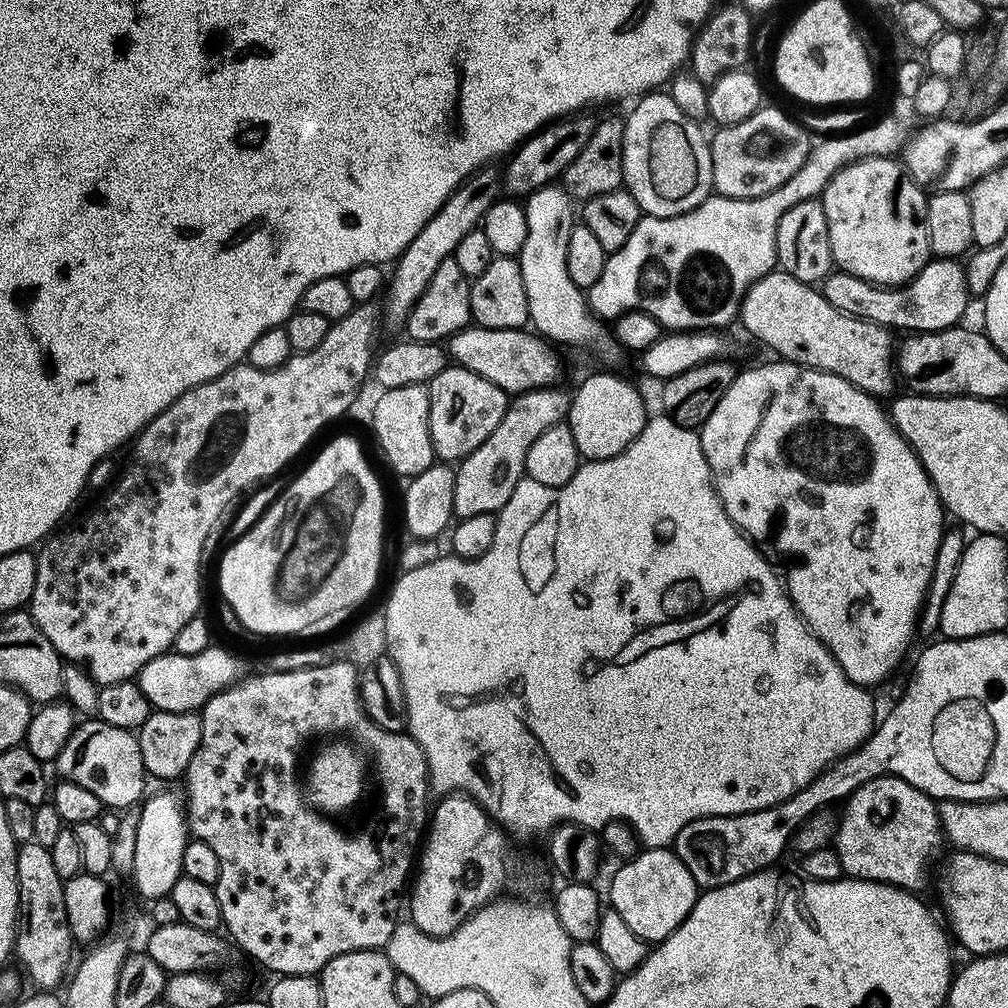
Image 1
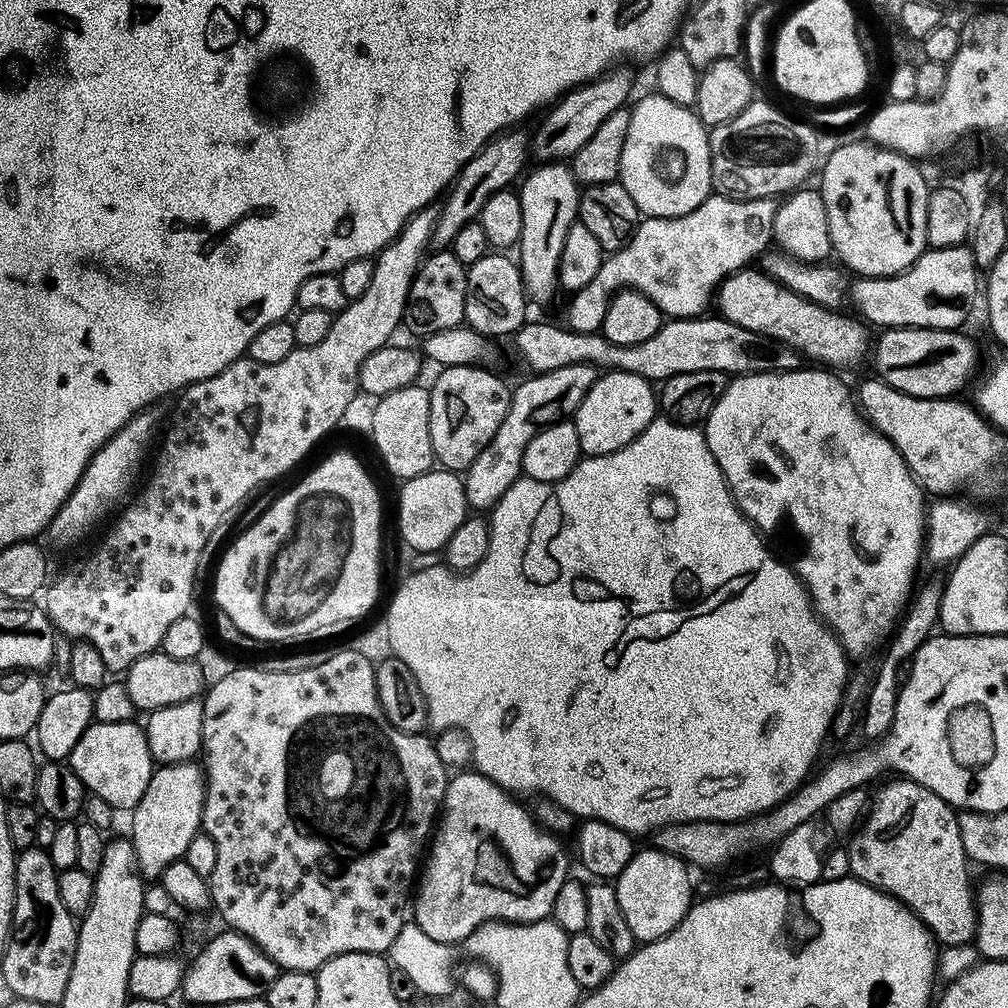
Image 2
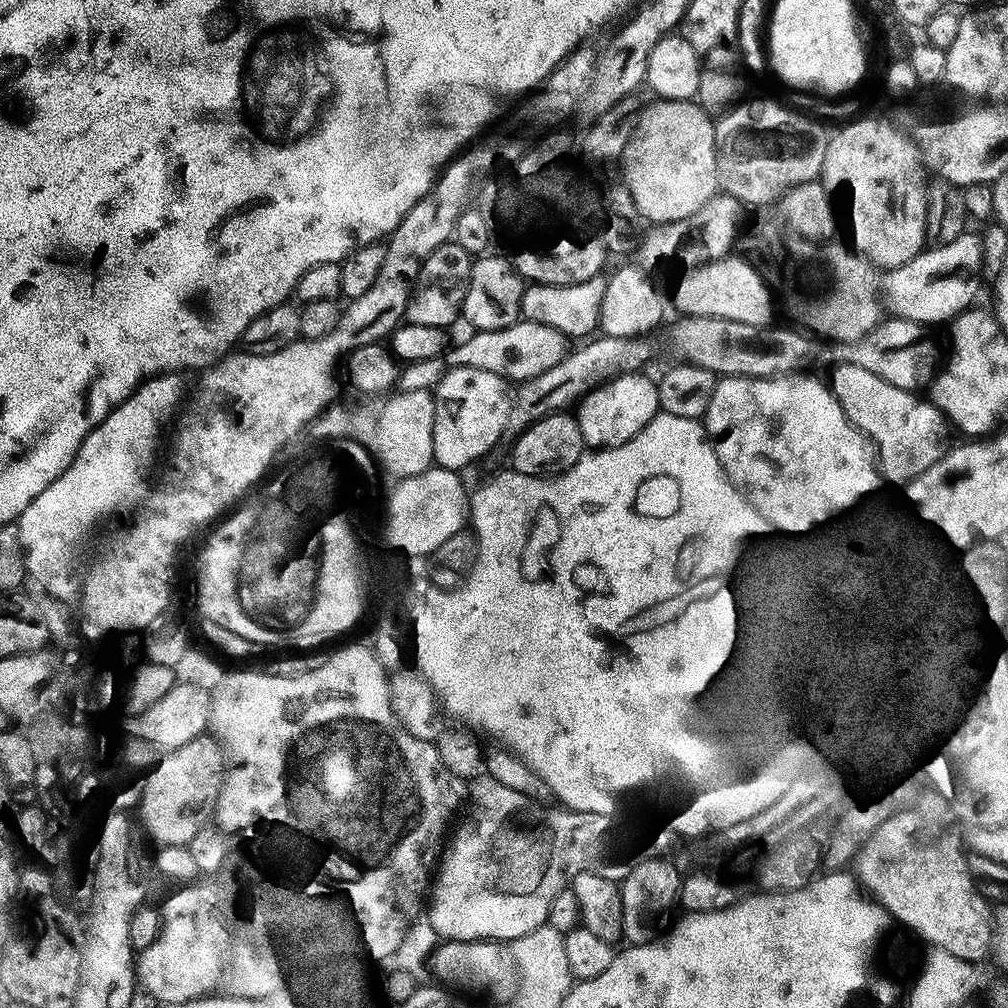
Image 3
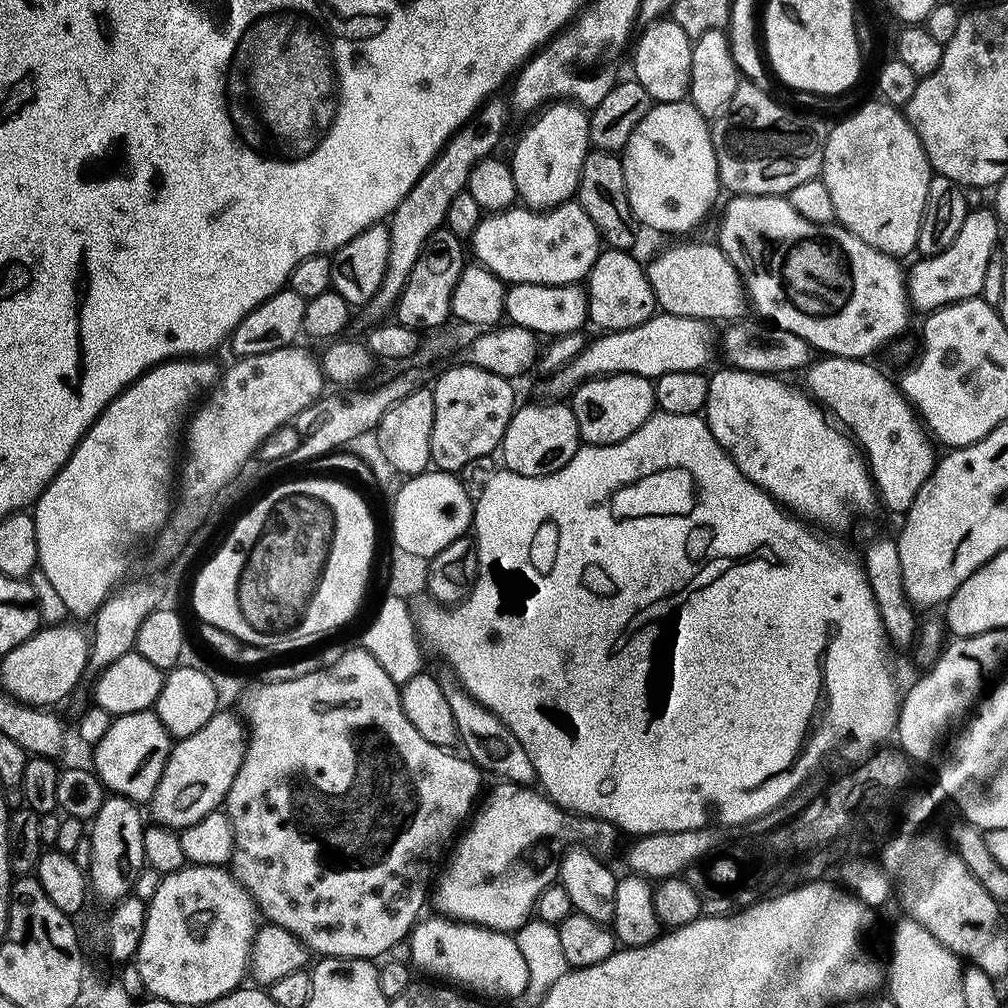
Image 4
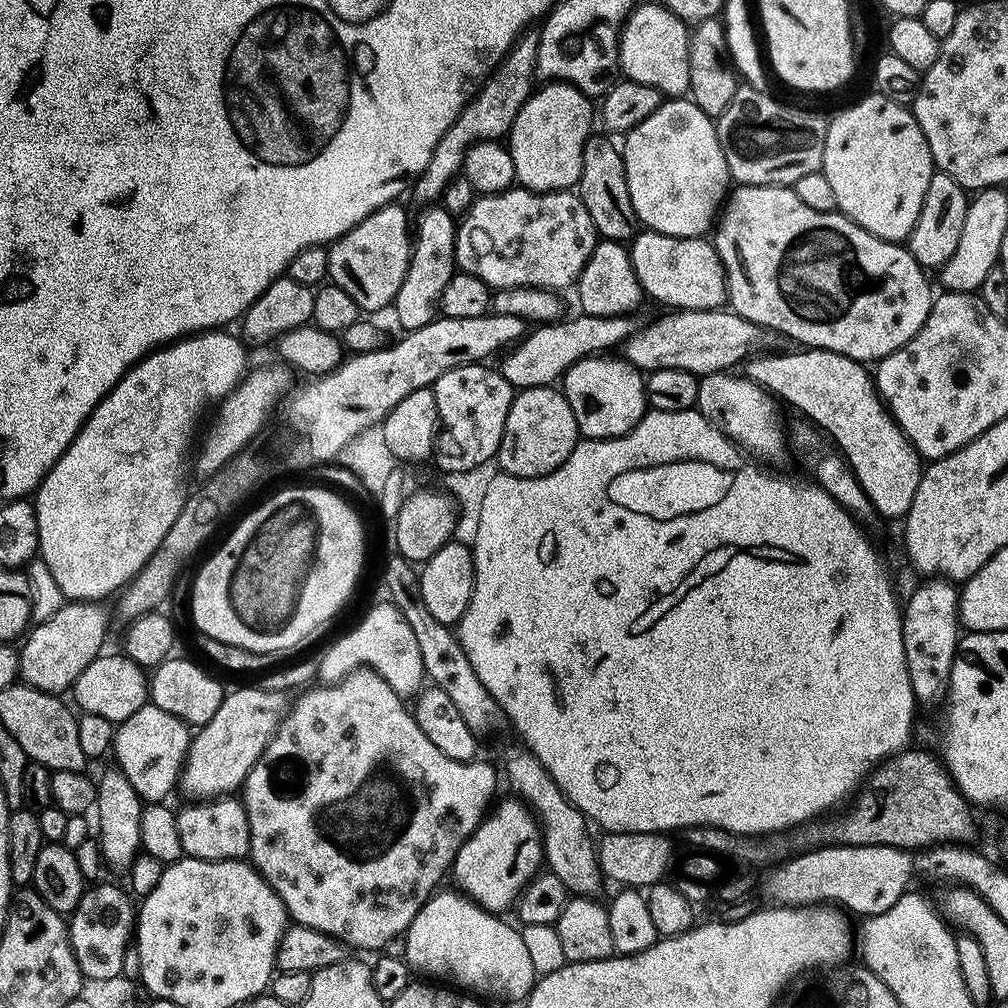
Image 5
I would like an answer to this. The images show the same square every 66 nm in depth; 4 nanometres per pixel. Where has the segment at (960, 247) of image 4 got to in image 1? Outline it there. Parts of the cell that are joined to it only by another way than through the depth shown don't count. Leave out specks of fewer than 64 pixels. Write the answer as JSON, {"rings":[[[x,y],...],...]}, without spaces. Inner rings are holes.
{"rings":[[[936,258],[929,259],[924,269],[907,284],[881,286],[866,282],[849,272],[833,270],[824,277],[818,291],[824,295],[826,302],[830,302],[830,306],[834,306],[834,310],[838,310],[844,316],[853,316],[871,324],[880,324],[889,330],[905,328],[903,331],[908,334],[937,332],[943,328],[955,328],[963,321],[960,319],[963,318],[964,311],[967,310],[968,303],[970,303],[963,267],[959,263],[955,264],[952,260],[936,260]]]}

